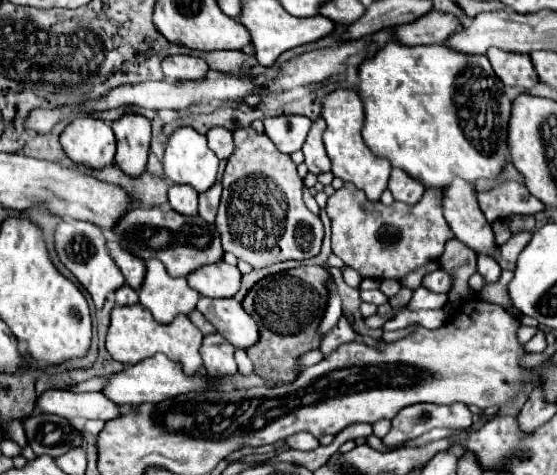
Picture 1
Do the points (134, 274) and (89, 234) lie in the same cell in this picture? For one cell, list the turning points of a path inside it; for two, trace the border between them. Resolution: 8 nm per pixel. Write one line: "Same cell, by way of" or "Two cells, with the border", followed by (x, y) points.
Two cells, with the border (107, 237), (106, 246), (109, 255), (117, 264), (117, 267), (119, 267), (121, 273), (123, 273), (126, 284)

